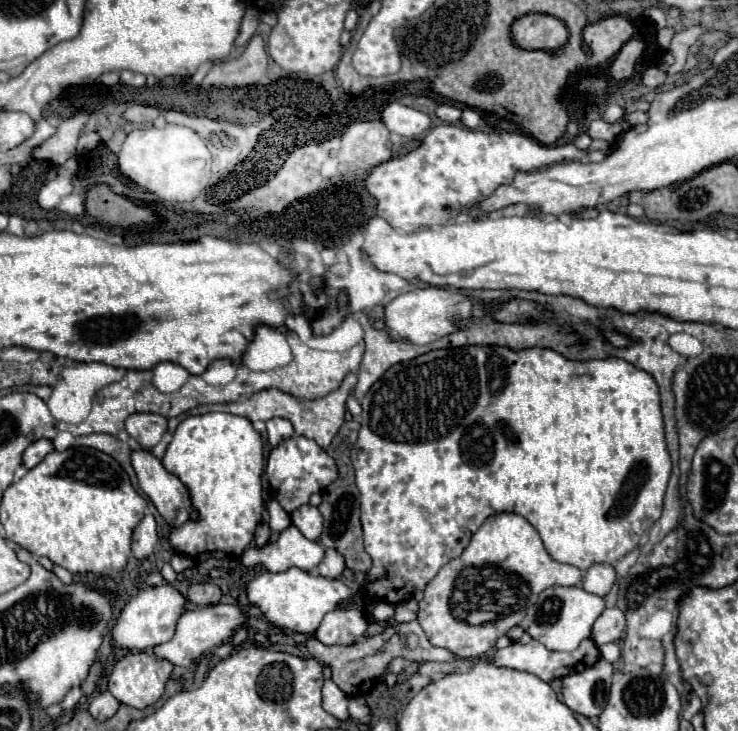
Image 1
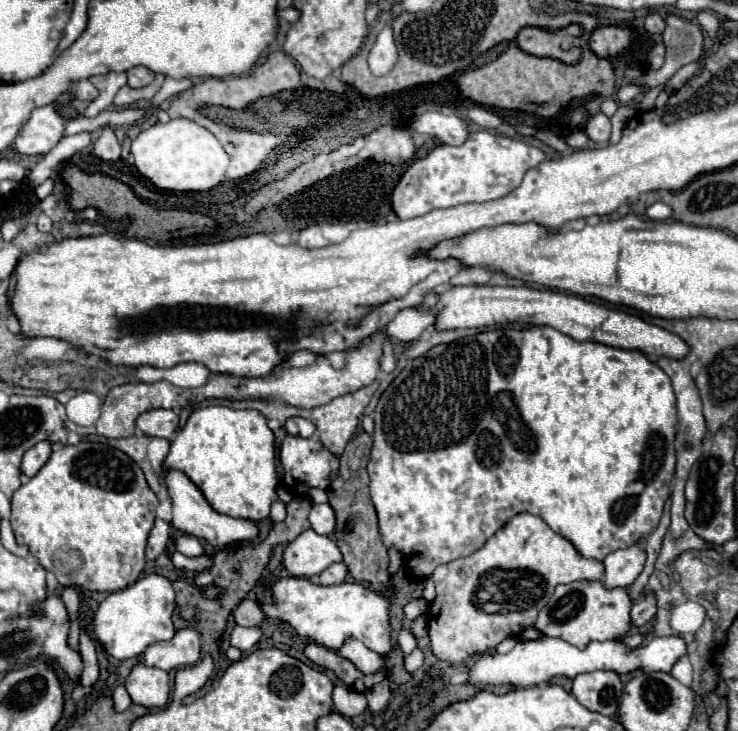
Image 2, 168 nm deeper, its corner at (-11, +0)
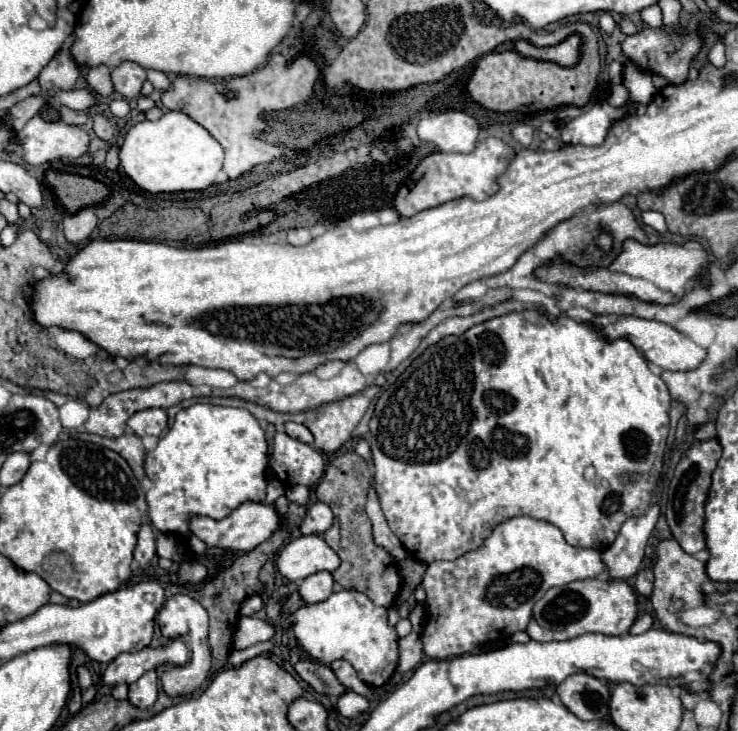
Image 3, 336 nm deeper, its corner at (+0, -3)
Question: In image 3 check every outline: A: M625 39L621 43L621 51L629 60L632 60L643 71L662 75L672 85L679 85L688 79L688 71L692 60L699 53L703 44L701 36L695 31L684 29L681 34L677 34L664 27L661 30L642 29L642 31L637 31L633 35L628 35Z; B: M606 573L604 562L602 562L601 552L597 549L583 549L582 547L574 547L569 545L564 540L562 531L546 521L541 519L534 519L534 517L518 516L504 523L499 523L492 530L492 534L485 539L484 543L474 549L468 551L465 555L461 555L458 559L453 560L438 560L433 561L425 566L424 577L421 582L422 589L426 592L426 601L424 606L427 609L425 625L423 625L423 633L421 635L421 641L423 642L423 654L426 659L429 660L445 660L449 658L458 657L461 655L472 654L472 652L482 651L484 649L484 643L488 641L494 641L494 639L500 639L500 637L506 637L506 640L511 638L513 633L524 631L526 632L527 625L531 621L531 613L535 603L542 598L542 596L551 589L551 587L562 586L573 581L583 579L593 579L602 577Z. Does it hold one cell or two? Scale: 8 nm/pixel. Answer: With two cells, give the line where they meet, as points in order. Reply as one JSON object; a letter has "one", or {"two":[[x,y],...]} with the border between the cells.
{"A":"one","B":"one"}

